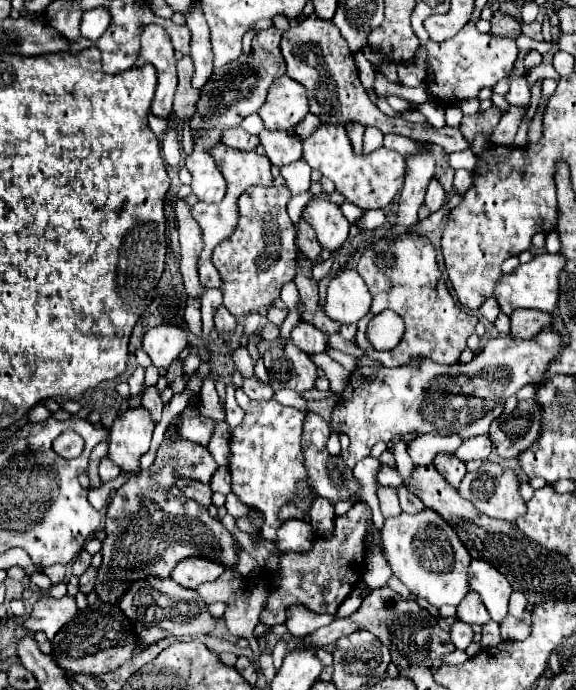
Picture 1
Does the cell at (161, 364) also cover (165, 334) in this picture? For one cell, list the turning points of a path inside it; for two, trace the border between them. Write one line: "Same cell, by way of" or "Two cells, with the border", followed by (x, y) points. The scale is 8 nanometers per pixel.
Same cell, by way of (163, 355), (161, 343)

